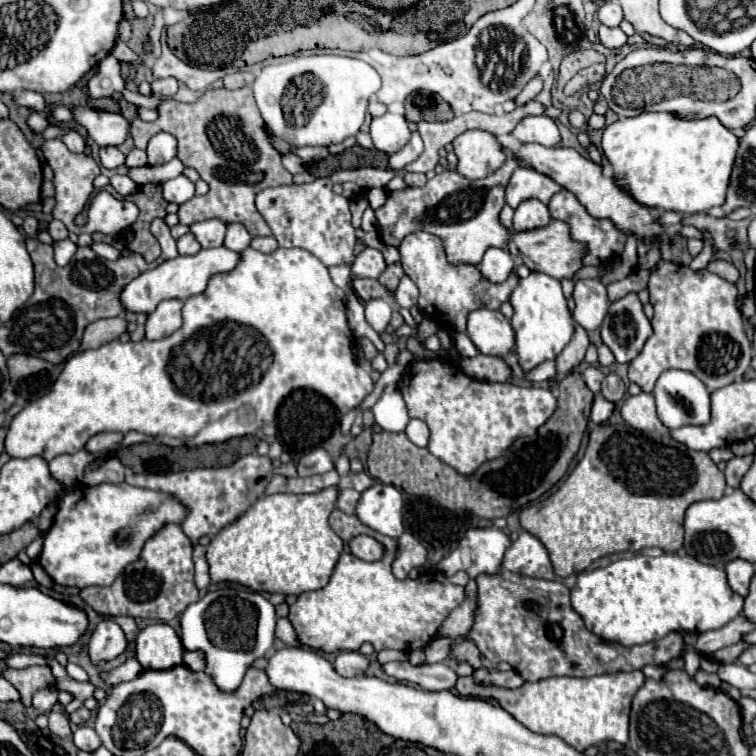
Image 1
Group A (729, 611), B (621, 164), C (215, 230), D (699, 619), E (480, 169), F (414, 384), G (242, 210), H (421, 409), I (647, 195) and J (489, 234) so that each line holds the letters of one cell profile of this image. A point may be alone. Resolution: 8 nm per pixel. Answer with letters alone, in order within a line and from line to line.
A D
B I
C
E
F H
G
J

